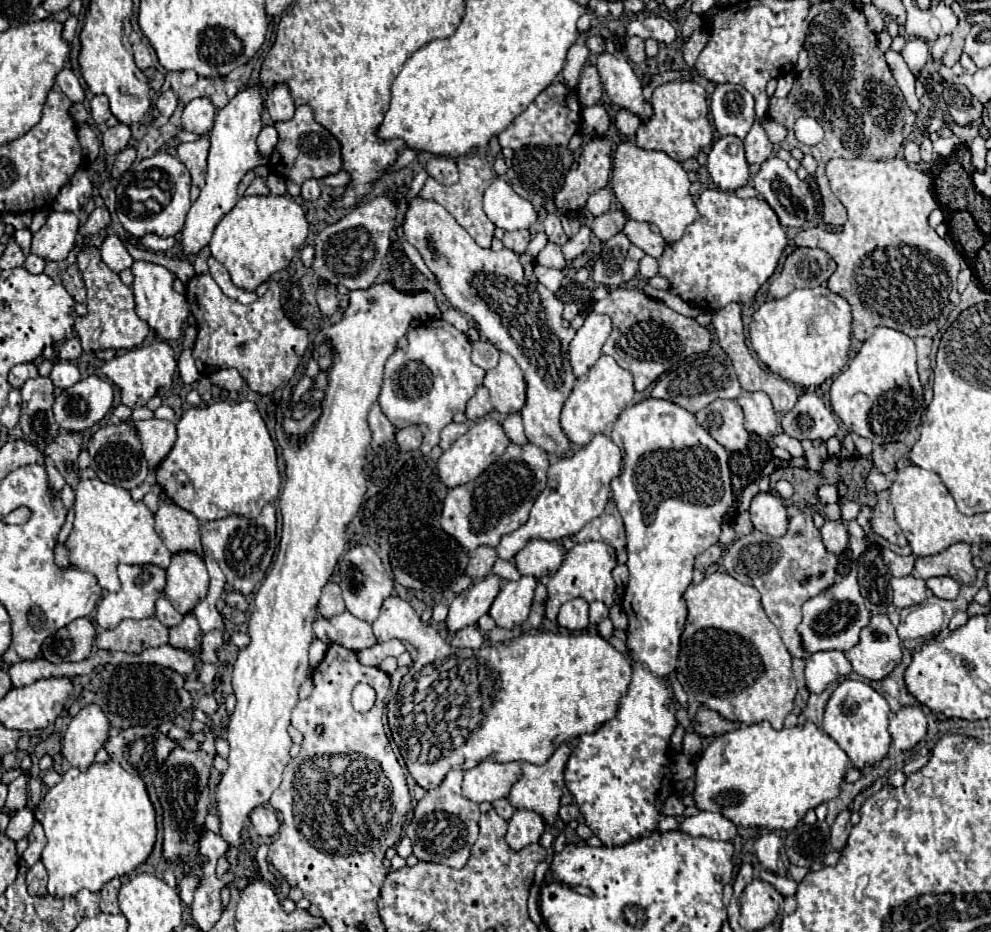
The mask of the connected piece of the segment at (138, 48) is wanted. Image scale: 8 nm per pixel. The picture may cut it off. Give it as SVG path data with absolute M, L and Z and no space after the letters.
M135 43L133 45L133 55L135 55L135 63L139 69L147 69L153 65L153 57L151 57L151 49L145 43Z

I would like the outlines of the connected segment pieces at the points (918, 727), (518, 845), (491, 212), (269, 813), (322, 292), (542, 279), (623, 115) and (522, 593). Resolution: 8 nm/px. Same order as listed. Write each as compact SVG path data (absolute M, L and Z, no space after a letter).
M901 707L889 723L889 733L893 737L895 749L911 749L915 747L927 733L927 717L921 707Z
M517 809L509 821L507 843L513 851L519 851L531 843L537 843L545 831L545 821L539 813L529 809Z
M495 179L485 191L483 211L491 223L503 231L529 229L539 217L535 207L519 197L503 179Z
M259 805L251 813L251 823L261 837L273 837L279 831L277 811L271 805Z
M319 285L319 289L317 289L317 303L319 303L319 309L321 309L321 313L323 315L333 315L335 313L335 309L337 309L337 305L339 305L339 301L337 301L337 297L335 297L335 291L331 289L331 287L327 287L327 285Z
M535 265L535 275L541 285L545 285L549 291L557 291L561 285L561 271L559 269L547 269L543 265Z
M619 109L615 115L615 127L621 133L623 139L633 139L635 131L639 129L639 117L635 117L633 113L629 113L627 109Z
M521 577L519 581L505 581L489 611L495 623L503 629L513 629L521 625L529 617L535 587L537 587L535 577Z

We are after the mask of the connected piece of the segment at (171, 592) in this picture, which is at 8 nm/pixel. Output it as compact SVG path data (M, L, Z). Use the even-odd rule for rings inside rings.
M179 551L171 557L171 565L167 567L167 585L165 585L165 597L173 603L173 607L179 613L191 613L193 607L205 599L209 587L209 577L203 559L193 551Z

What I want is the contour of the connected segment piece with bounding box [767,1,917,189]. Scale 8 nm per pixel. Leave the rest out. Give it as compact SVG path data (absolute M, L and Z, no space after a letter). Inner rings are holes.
M819 1L813 3L807 15L809 35L805 49L809 53L809 65L793 83L787 97L771 97L767 115L789 129L783 147L799 147L803 153L811 153L817 161L817 183L827 187L823 165L831 157L843 159L893 159L901 143L909 137L917 115L909 109L901 89L897 87L883 53L877 47L877 37L869 29L861 9L843 1ZM871 111L879 115L871 115ZM809 115L825 129L825 139L815 147L805 147L793 137L793 123ZM853 121L861 121L853 125Z

